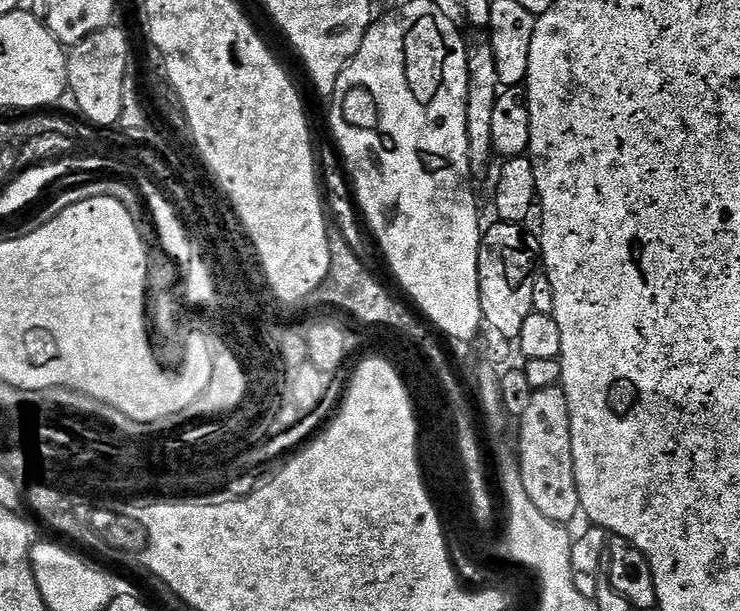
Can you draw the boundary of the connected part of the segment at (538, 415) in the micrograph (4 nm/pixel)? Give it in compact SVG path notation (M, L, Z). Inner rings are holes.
M563 388L535 389L526 414L518 417L518 424L520 433L516 436L514 448L518 453L522 486L526 486L526 494L530 494L534 506L538 506L546 518L565 526L571 525L571 520L579 517L581 511L570 442L570 406Z

